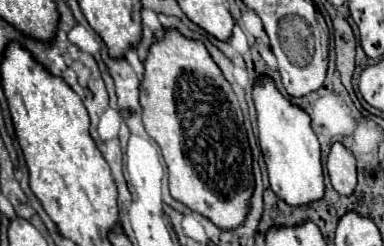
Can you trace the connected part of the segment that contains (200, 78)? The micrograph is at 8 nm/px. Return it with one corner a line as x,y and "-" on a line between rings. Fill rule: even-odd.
170,30
164,34
164,40
158,40
152,44
150,52
148,52
148,58
144,62
144,80
140,84
140,104
142,104
142,110
144,110
144,128
146,132
158,142
160,150
162,150
162,156
166,160
166,166
168,166
168,186
170,186
170,194
174,200
186,204
190,210
206,216
210,222
214,222
218,228
222,230
234,230
238,228
246,216
248,216
248,210
250,210
250,198
254,194
254,174
252,174
252,152
250,152
250,146
248,146
248,138
246,138
246,128
244,128
244,118
242,118
242,110
238,106
238,100
232,92
232,86
228,84
228,80
222,76
220,68
214,64
214,60
210,58
206,46
198,40
188,40
184,38
182,34
178,34
176,30

